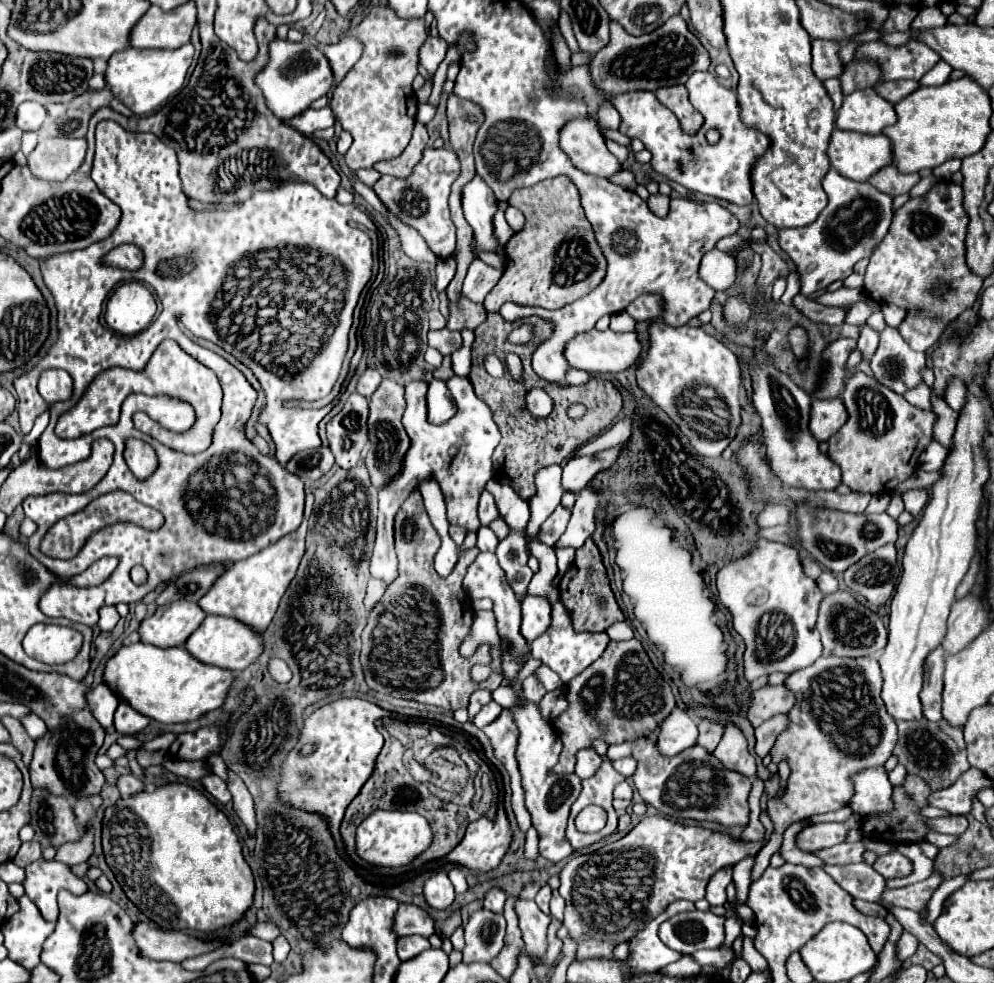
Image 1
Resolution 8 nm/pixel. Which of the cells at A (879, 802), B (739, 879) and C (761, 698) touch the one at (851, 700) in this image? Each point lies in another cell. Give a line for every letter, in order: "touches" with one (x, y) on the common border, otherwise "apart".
A: touches (855, 773)
B: touches (750, 869)
C: touches (794, 695)

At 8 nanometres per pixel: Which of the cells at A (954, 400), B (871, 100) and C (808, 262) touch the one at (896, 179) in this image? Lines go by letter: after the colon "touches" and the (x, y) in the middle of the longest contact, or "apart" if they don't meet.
A: apart
B: apart
C: touches (879, 189)

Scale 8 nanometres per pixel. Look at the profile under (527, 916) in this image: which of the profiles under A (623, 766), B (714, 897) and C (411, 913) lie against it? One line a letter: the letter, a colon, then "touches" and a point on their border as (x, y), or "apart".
A: apart
B: apart
C: apart

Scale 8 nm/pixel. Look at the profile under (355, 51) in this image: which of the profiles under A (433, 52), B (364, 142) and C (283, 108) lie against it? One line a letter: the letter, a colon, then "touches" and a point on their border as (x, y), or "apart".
A: apart
B: touches (356, 60)
C: touches (330, 65)

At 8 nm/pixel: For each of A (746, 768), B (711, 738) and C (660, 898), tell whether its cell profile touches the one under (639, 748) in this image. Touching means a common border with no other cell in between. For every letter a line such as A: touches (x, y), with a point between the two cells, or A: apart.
A: touches (729, 770)
B: touches (703, 749)
C: touches (667, 816)

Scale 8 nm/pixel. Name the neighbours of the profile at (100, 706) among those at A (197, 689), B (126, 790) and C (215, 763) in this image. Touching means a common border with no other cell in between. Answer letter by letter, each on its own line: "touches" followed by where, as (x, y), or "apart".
A: touches (113, 690)
B: apart
C: apart

